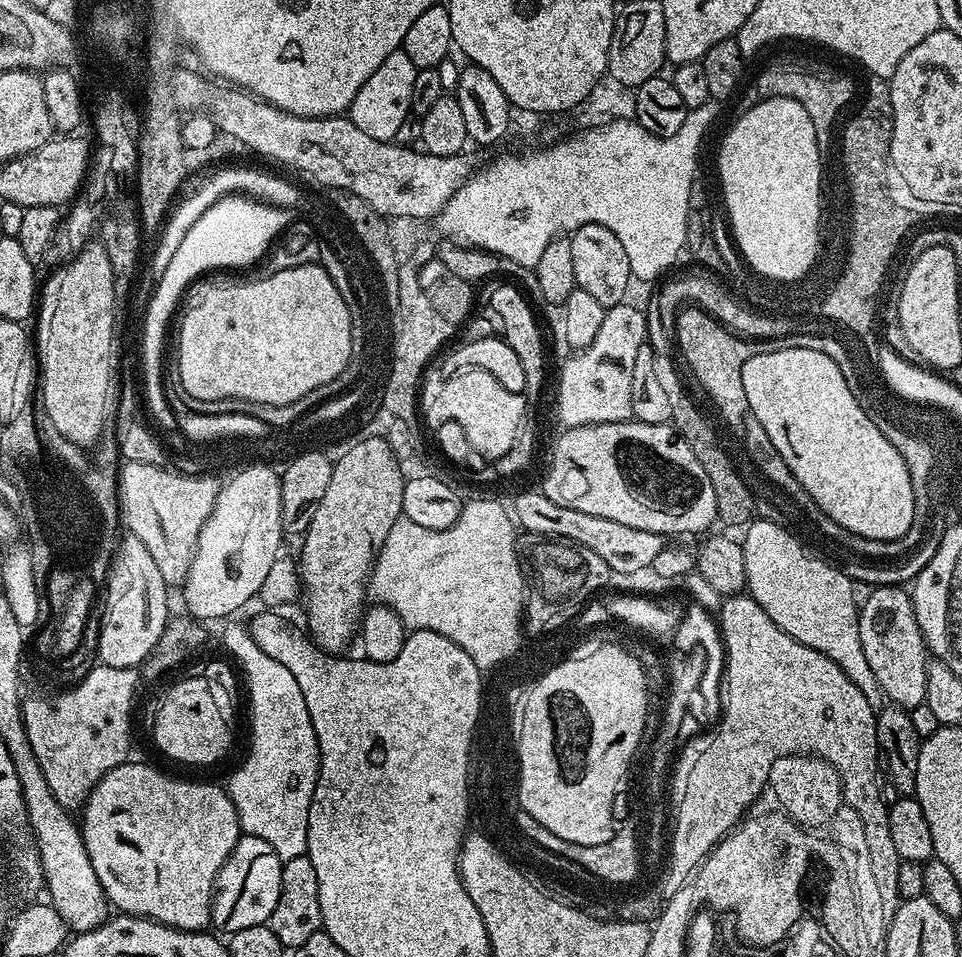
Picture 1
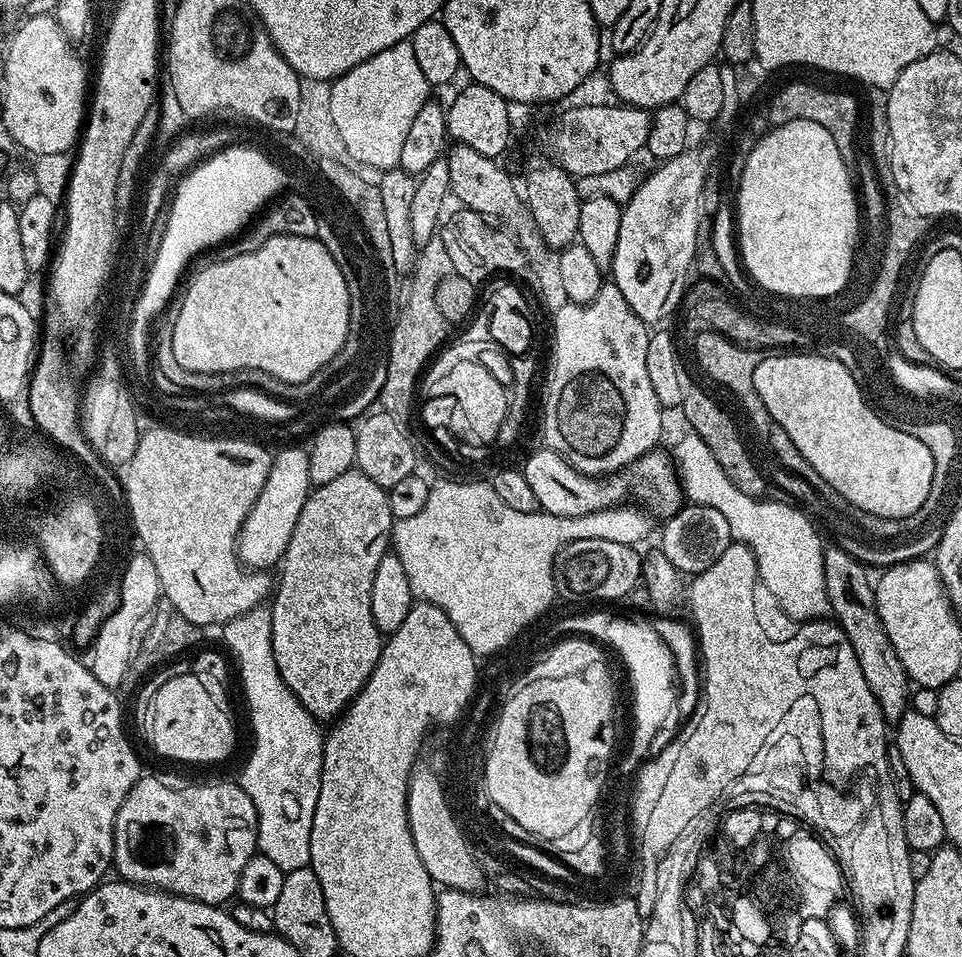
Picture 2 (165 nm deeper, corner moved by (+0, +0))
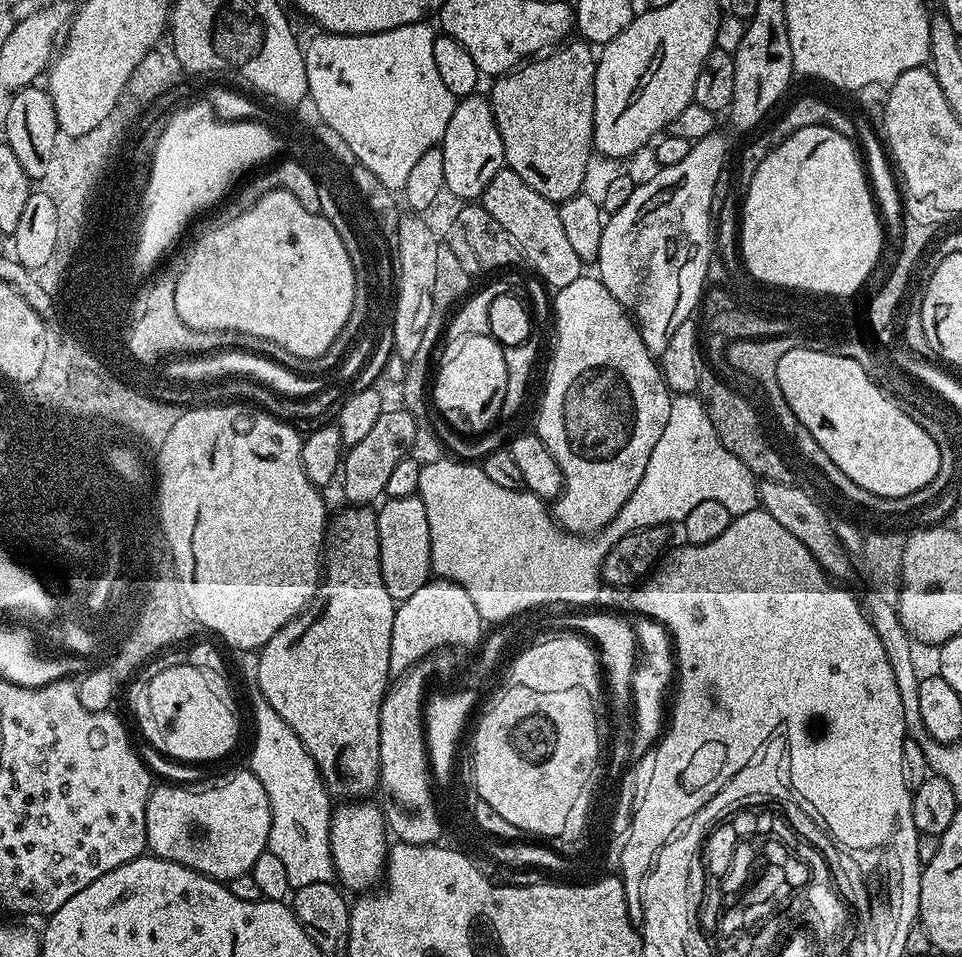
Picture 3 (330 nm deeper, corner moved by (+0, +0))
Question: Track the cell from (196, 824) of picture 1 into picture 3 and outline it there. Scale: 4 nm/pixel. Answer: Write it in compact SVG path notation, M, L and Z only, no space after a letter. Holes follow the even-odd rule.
M251 770L236 772L225 782L225 784L216 784L213 788L200 788L197 792L192 788L175 788L172 784L166 785L165 788L156 786L153 787L152 792L148 795L148 801L146 802L147 851L151 853L151 855L160 856L164 860L169 860L170 862L178 862L182 866L186 866L198 874L208 876L211 880L218 880L221 882L227 882L234 878L238 878L239 876L247 876L251 873L254 862L258 862L258 858L267 849L271 825L272 811L270 810L270 798L266 798L266 790L262 790L262 782L258 782L258 778Z

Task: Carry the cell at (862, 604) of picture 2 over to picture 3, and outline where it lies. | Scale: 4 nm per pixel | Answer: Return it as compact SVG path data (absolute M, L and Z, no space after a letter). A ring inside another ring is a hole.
M773 480L763 481L758 488L758 500L763 511L769 512L774 518L778 518L778 523L786 526L798 542L802 542L814 554L814 558L819 562L820 567L828 573L829 577L836 582L848 582L852 576L852 560L849 549L845 548L840 540L840 533L837 525L832 525L830 517L824 513L824 508L808 492L796 488L795 483L779 484Z

